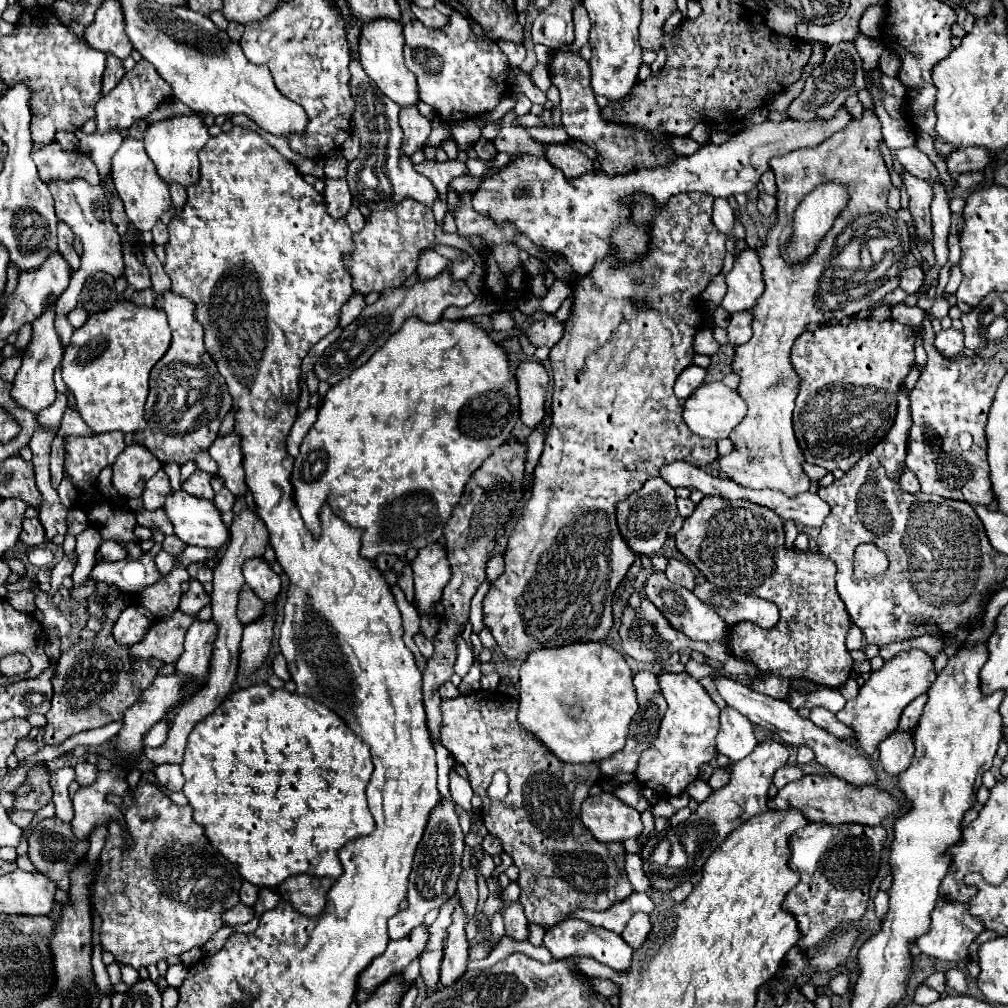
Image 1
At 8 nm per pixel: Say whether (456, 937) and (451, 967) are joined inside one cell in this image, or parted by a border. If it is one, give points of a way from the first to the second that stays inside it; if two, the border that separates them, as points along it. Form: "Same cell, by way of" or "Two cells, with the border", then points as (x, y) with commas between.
Same cell, by way of (453, 967)

